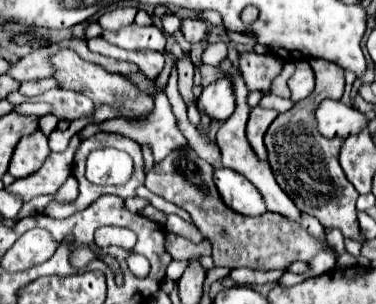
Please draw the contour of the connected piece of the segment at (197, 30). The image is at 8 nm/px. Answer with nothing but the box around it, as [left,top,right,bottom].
[185,18,209,44]

